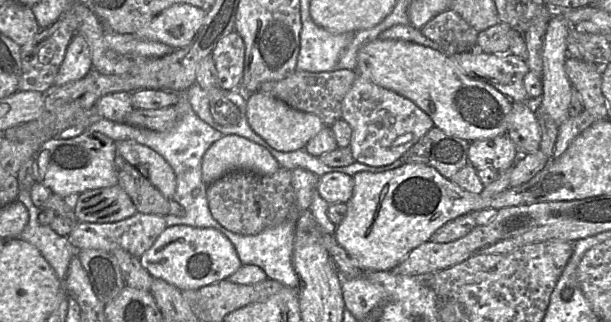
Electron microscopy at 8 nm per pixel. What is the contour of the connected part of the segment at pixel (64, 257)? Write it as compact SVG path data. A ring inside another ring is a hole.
M19 171L16 174L17 181L18 181L17 201L21 202L26 207L26 209L28 211L28 222L27 222L24 230L17 236L17 238L21 239L21 240L24 240L24 241L30 243L31 245L35 246L39 250L39 252L41 253L41 255L44 257L44 259L51 266L51 268L53 269L53 271L55 272L55 274L57 275L57 277L59 279L62 279L66 275L69 262L70 262L71 258L76 254L77 248L75 248L74 246L72 246L70 244L70 242L68 241L67 237L60 236L56 232L54 232L49 227L49 225L44 226L44 225L41 225L39 223L39 221L38 221L38 215L39 215L40 209L33 204L29 191L21 188L19 180L18 180L18 173L19 173Z

